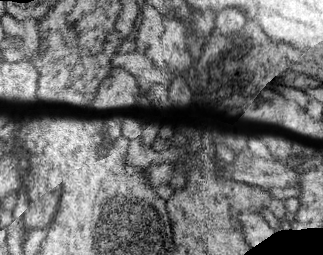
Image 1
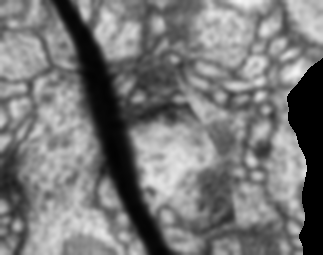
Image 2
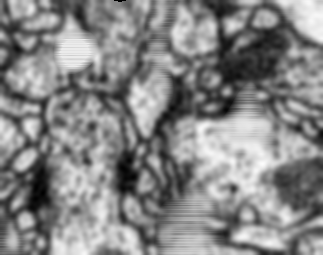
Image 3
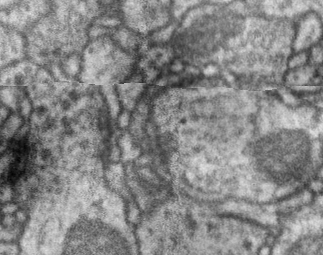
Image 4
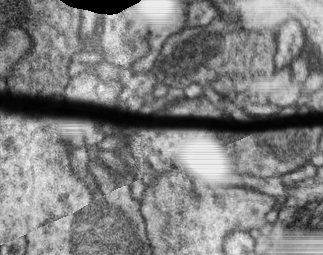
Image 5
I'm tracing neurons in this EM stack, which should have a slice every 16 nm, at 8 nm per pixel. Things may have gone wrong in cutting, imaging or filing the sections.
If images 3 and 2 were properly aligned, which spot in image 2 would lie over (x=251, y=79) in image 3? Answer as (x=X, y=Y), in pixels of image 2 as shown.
(x=169, y=82)

